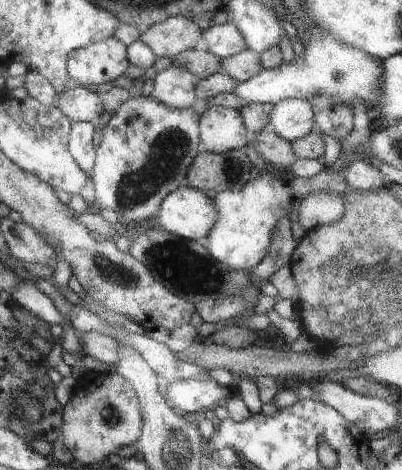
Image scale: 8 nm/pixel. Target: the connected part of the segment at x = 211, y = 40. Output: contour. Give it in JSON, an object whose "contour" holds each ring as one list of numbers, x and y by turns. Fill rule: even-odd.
{"contour":[[233,23,217,24,202,32,201,47,218,58,233,57,246,49,246,41]]}

